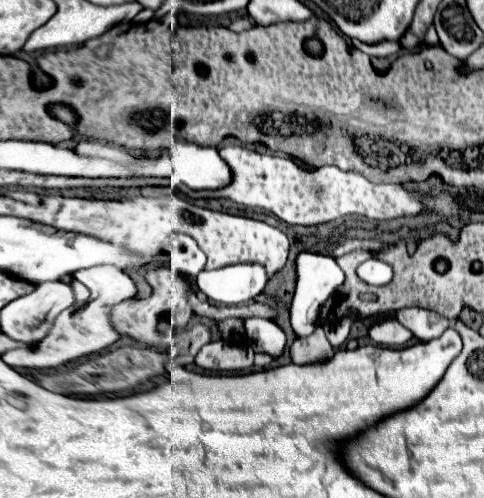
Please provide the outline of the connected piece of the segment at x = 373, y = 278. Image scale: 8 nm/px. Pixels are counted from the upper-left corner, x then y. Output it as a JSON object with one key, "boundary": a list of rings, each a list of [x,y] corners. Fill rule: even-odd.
{"boundary":[[[369,258],[365,260],[359,268],[357,268],[357,274],[367,282],[367,284],[373,284],[373,286],[385,286],[393,280],[393,268],[379,260],[379,258]]]}

